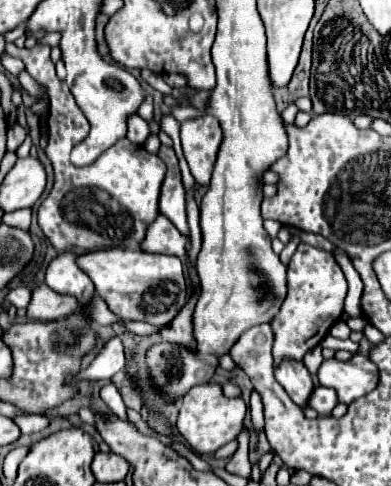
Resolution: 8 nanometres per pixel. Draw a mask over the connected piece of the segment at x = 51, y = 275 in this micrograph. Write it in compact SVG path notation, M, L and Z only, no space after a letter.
M65 251L57 259L53 259L47 269L45 281L53 291L75 295L83 303L87 303L95 293L91 279L85 277L85 273L77 267L75 251Z

